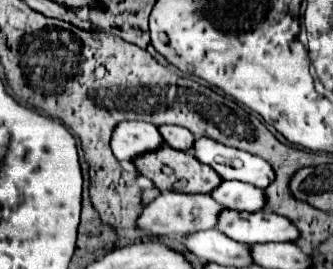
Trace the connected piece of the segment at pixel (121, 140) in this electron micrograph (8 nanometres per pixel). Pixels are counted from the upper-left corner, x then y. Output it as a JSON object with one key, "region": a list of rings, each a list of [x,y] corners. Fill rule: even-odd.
{"region":[[[121,122],[117,130],[113,130],[111,148],[117,160],[133,162],[137,156],[155,152],[165,146],[163,136],[159,134],[155,124],[149,122]]]}

